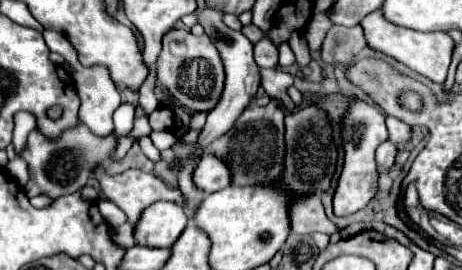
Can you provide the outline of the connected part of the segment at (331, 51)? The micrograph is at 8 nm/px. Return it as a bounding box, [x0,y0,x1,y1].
[323,25,365,65]

